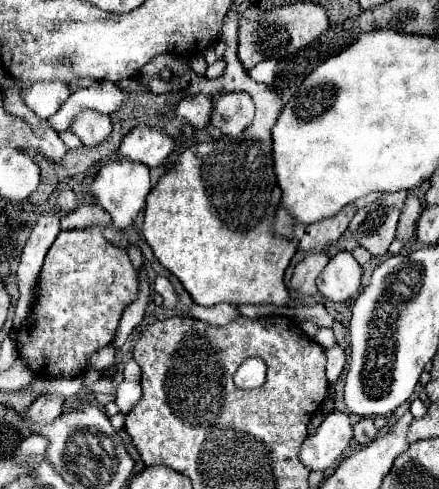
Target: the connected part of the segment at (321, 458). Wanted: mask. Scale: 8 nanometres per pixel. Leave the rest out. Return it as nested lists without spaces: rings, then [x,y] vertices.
[[[346,413],[326,415],[314,435],[308,435],[298,453],[300,461],[312,471],[330,471],[336,467],[352,439],[352,425]]]

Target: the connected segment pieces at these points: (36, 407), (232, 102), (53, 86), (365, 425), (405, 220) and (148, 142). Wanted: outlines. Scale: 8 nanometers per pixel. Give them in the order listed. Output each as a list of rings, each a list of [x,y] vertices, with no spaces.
[[[38,397],[32,407],[28,409],[28,419],[32,423],[50,423],[62,413],[64,397]]]
[[[226,93],[222,95],[212,111],[212,125],[216,125],[224,135],[238,137],[254,117],[254,101],[248,93]]]
[[[10,79],[10,83],[14,83],[24,103],[32,111],[36,111],[40,119],[48,119],[50,115],[54,115],[60,109],[60,105],[70,97],[68,85],[60,81],[38,81],[28,87],[22,87],[16,79]]]
[[[360,419],[356,425],[354,425],[354,441],[358,445],[368,445],[370,441],[376,439],[376,429],[374,429],[374,423],[372,419]]]
[[[410,191],[408,197],[406,197],[406,203],[404,203],[400,221],[398,221],[396,239],[400,239],[400,241],[408,241],[408,239],[414,235],[414,231],[416,231],[416,223],[418,223],[418,217],[420,217],[420,211],[422,211],[420,199]]]
[[[138,125],[124,135],[120,145],[120,155],[132,161],[142,161],[148,167],[160,167],[174,151],[174,139],[160,131],[150,129],[148,125]]]

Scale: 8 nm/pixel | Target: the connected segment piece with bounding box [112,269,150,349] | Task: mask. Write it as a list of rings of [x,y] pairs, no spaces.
[[[138,269],[138,281],[140,281],[138,299],[124,309],[120,325],[116,329],[116,337],[112,341],[112,347],[116,347],[116,349],[120,349],[126,343],[126,339],[130,337],[130,333],[140,325],[140,321],[146,315],[146,305],[150,301],[150,281],[148,281],[148,275],[146,275],[144,269]]]

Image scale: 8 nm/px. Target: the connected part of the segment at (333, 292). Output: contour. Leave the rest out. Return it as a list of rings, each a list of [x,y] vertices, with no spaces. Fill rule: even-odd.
[[[352,253],[334,255],[318,277],[318,291],[334,303],[344,303],[358,295],[362,279],[362,267],[356,263]]]

